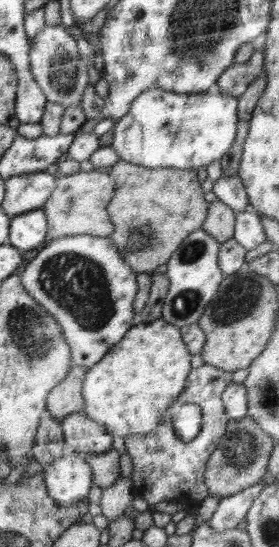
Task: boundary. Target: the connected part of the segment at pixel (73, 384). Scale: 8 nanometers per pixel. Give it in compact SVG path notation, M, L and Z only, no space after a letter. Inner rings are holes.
M74 365L74 372L66 376L66 384L58 384L54 392L50 392L50 416L64 420L66 416L76 415L84 409L84 384L87 369Z

